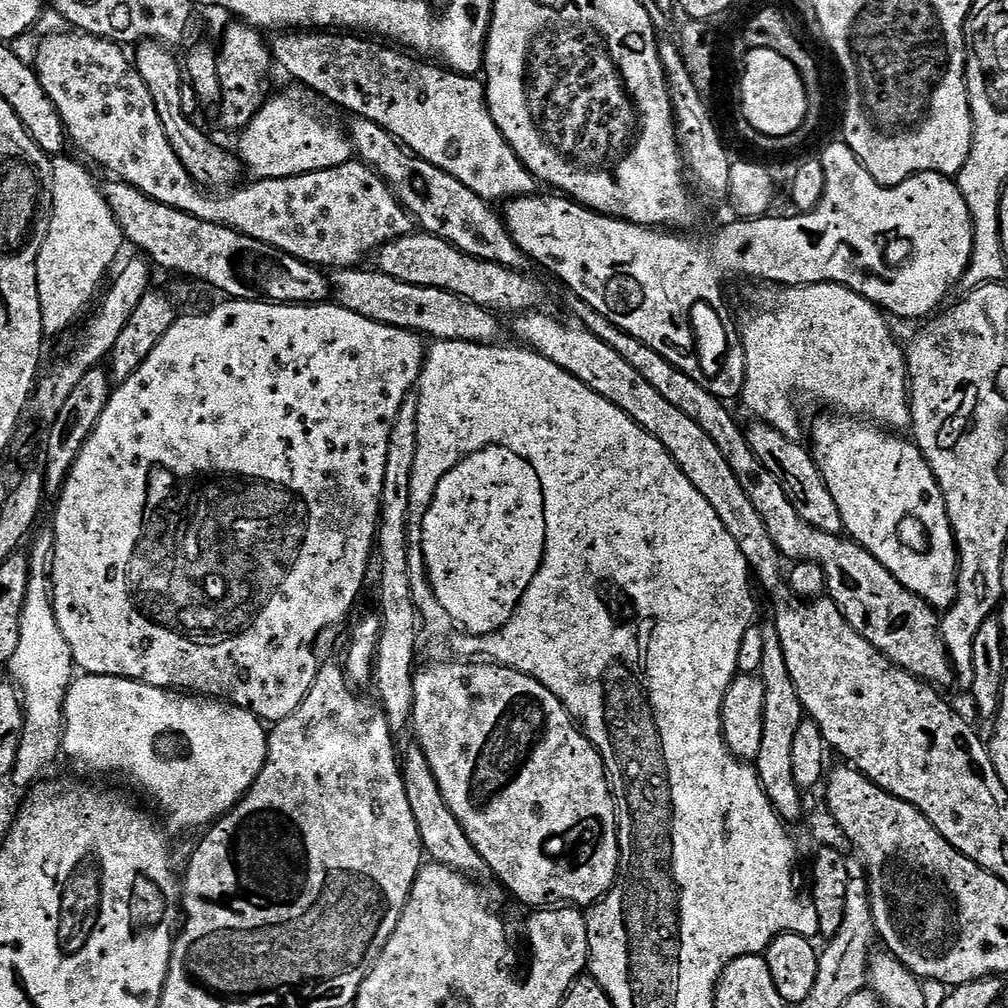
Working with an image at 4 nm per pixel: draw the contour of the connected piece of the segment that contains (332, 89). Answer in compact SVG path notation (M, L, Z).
M288 30L277 36L280 37L276 41L273 39L270 47L279 71L281 68L286 75L293 76L310 91L317 92L330 103L352 112L353 117L361 116L370 122L378 122L378 126L382 126L394 139L399 140L411 155L418 156L421 160L438 166L438 170L458 178L462 186L470 186L470 190L474 190L474 194L478 194L483 200L507 202L518 196L531 196L537 191L536 177L530 174L518 154L514 154L510 142L506 142L490 114L483 79L463 76L461 72L437 66L427 59L417 58L392 46L383 48L380 45L383 43L373 42L356 34L333 34L328 30Z

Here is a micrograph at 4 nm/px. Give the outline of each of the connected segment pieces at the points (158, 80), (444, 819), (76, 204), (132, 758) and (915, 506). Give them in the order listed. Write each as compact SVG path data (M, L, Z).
M159 40L143 41L134 52L134 70L146 82L146 90L150 90L150 98L154 98L154 110L158 110L158 118L162 118L162 130L166 130L166 138L170 138L170 146L174 146L174 154L178 154L178 162L186 166L186 170L195 178L196 183L208 190L228 190L239 185L242 161L235 151L223 152L194 121L188 120L184 113L184 92L186 76L182 71L181 61L171 47L161 44Z
M412 746L405 752L403 749L402 771L406 786L406 798L414 813L414 820L418 825L419 837L422 838L425 855L433 863L446 865L477 883L486 884L488 880L493 881L495 876L490 870L489 864L474 850L473 843L467 838L466 832L462 830L461 823L446 806L445 799L442 798L442 790L438 790L438 778L434 778L434 770L430 770L430 762L419 746Z
M64 159L52 160L50 230L46 234L46 242L42 242L36 263L42 326L44 335L48 338L62 335L87 310L88 303L97 299L106 277L117 263L116 255L120 252L120 244L122 245L120 227L99 190L98 180L83 168L85 165L79 159Z
M80 674L73 679L70 690L64 699L62 752L65 757L68 755L76 763L78 771L85 772L88 776L121 776L122 779L129 780L138 791L145 792L168 815L168 824L174 831L188 832L191 828L204 830L209 826L215 825L216 821L221 816L225 816L250 790L250 786L258 778L258 774L266 762L268 732L266 731L265 721L255 716L250 710L238 707L237 704L229 704L225 701L199 694L189 694L184 690L155 688L149 684L144 684L141 680L128 680L125 676L89 676Z
M840 414L820 416L812 424L812 461L818 466L838 514L842 514L844 532L855 540L906 590L918 594L932 608L947 610L956 600L956 570L958 557L956 539L950 526L946 502L926 458L911 439L903 440L903 435L893 434L883 427L860 418L845 418Z

